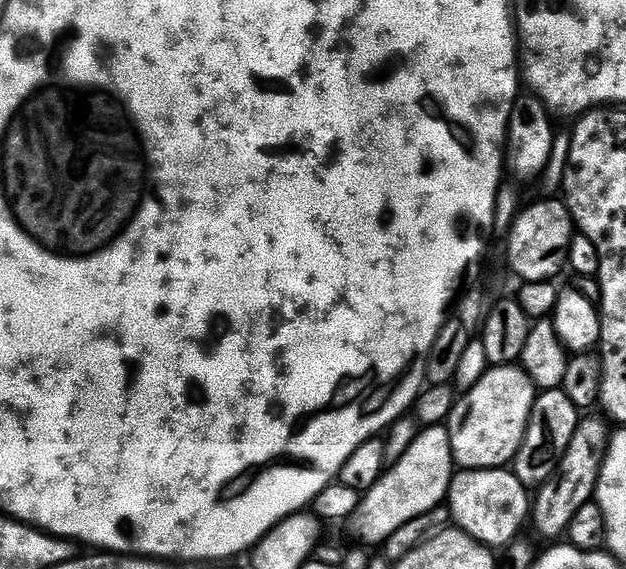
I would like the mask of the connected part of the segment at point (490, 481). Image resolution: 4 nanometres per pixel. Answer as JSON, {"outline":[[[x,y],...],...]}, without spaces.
{"outline":[[[506,467],[500,469],[463,469],[455,472],[454,478],[450,480],[450,491],[448,494],[448,508],[457,528],[463,529],[469,537],[475,539],[487,547],[505,547],[523,532],[522,524],[527,524],[532,513],[532,497],[527,486],[520,483],[520,479]]]}

